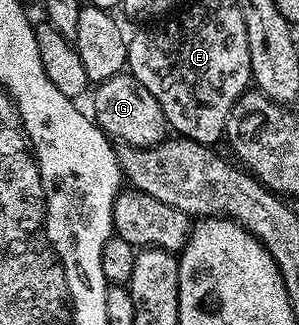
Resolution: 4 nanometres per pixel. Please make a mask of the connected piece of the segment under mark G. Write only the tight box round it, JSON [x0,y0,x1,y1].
[91,71,169,149]

